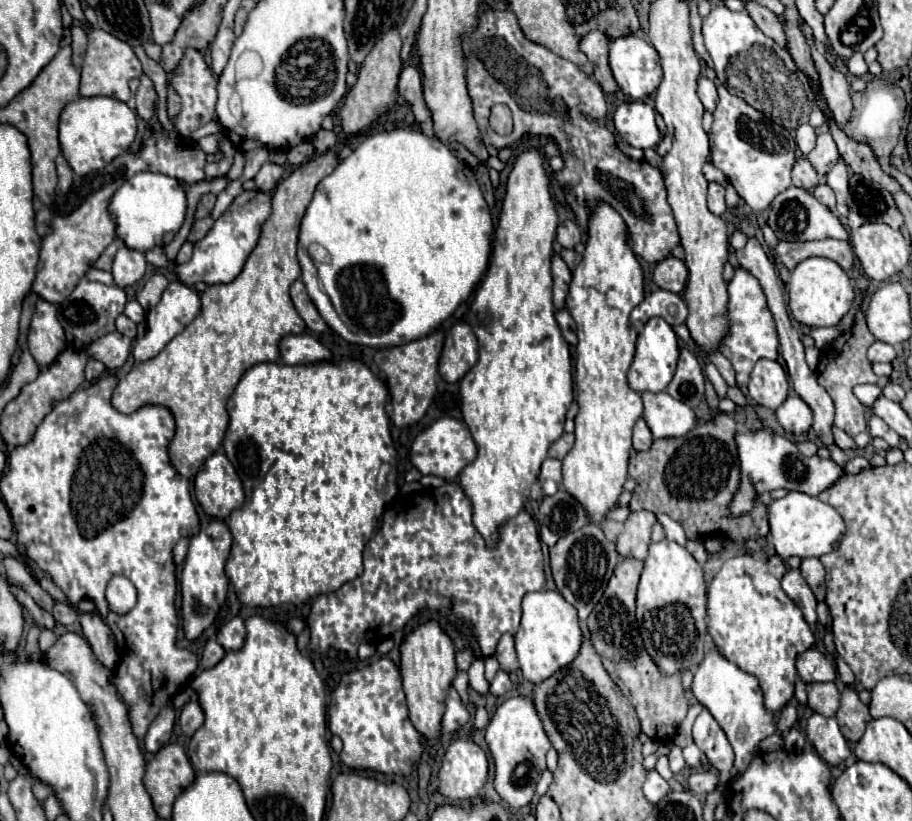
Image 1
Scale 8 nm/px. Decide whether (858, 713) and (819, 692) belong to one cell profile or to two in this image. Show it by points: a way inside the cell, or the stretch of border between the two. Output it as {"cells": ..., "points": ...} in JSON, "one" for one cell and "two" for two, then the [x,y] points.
{"cells":"two","points":[[836,716],[836,713],[840,708],[841,689]]}

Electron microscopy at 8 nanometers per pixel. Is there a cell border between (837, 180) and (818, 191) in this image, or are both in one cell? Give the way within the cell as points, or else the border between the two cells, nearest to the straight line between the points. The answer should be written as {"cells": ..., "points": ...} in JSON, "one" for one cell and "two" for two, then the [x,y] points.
{"cells":"two","points":[[822,180],[823,182],[826,182],[834,190],[836,198],[835,211]]}

